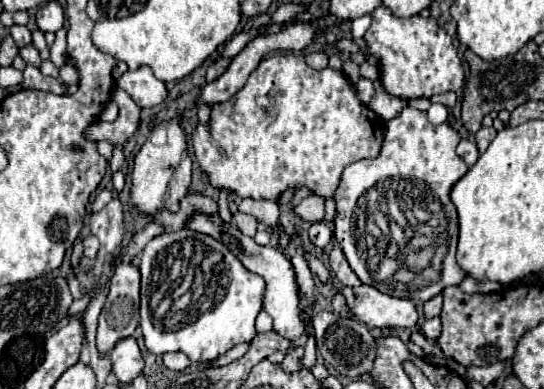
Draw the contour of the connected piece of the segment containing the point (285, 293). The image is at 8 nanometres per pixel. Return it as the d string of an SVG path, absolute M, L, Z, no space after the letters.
M193 216L191 222L189 222L189 228L193 228L195 232L203 232L203 234L209 234L213 236L217 242L225 244L241 262L243 266L261 276L267 284L267 290L265 290L265 300L263 300L263 310L273 318L273 330L279 332L281 336L285 336L287 340L299 340L303 334L305 334L305 320L303 320L303 308L301 308L301 294L299 294L299 288L297 288L297 278L295 278L295 270L293 270L293 264L291 260L277 248L273 246L259 246L253 242L253 238L245 236L239 232L237 226L233 224L227 224L223 222L219 216Z

